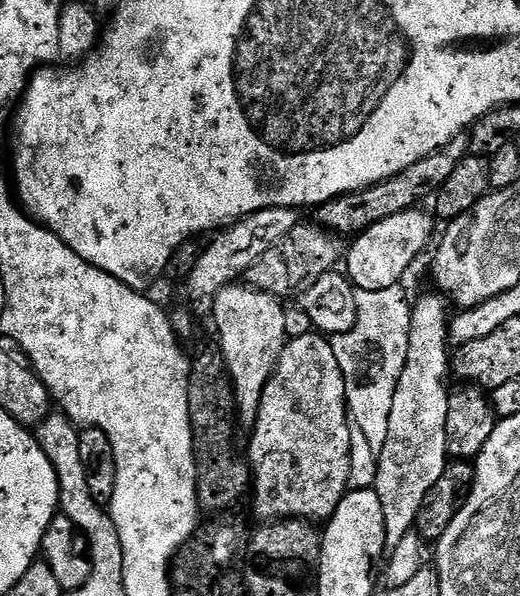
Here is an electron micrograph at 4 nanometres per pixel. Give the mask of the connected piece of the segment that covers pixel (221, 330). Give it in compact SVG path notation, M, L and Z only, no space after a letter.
M235 283L221 289L212 299L213 305L214 325L218 328L218 341L222 344L220 352L234 383L237 412L243 418L257 418L262 392L268 379L273 377L288 340L284 331L286 309L279 298L251 289L245 283Z

